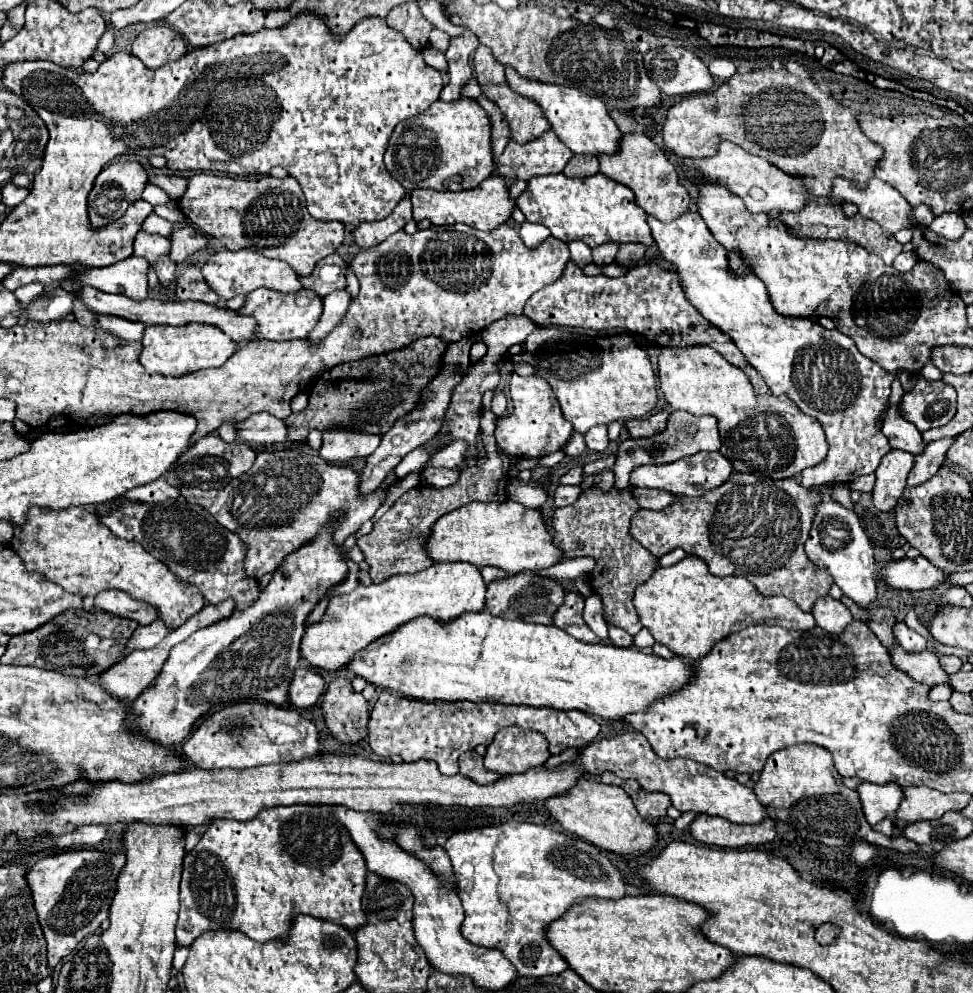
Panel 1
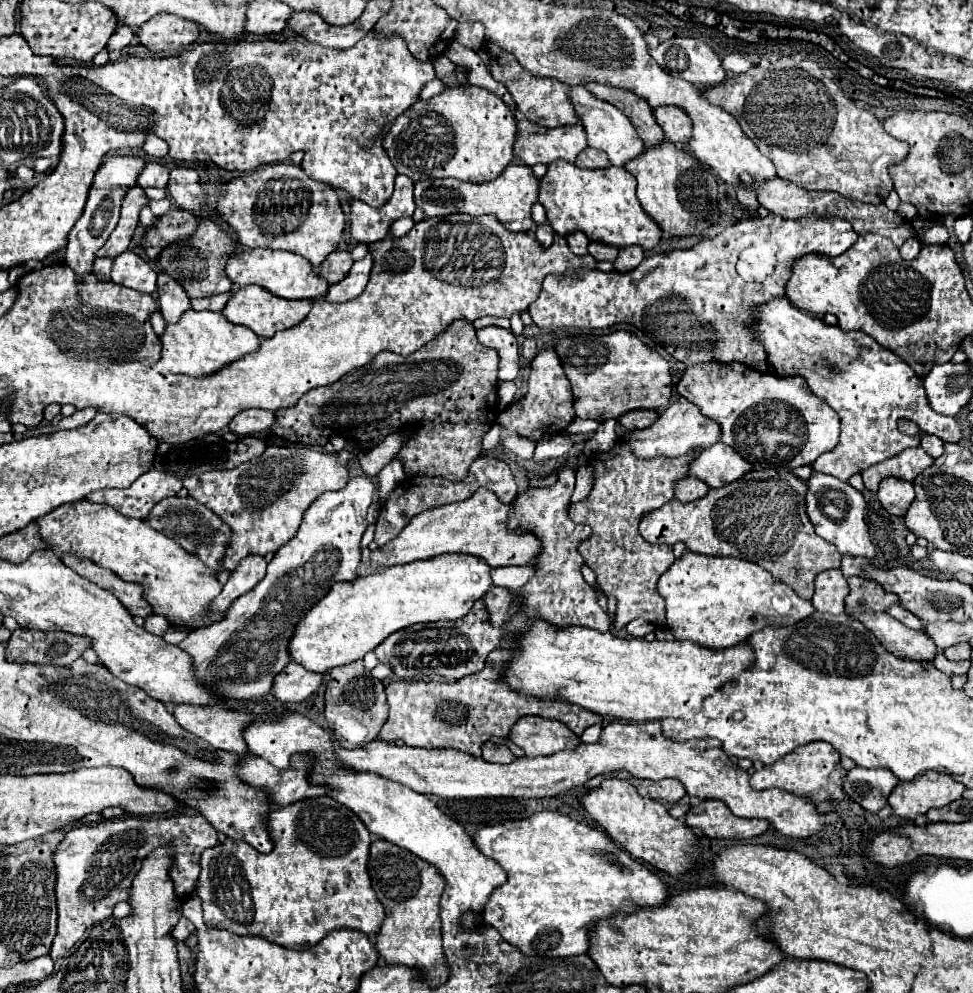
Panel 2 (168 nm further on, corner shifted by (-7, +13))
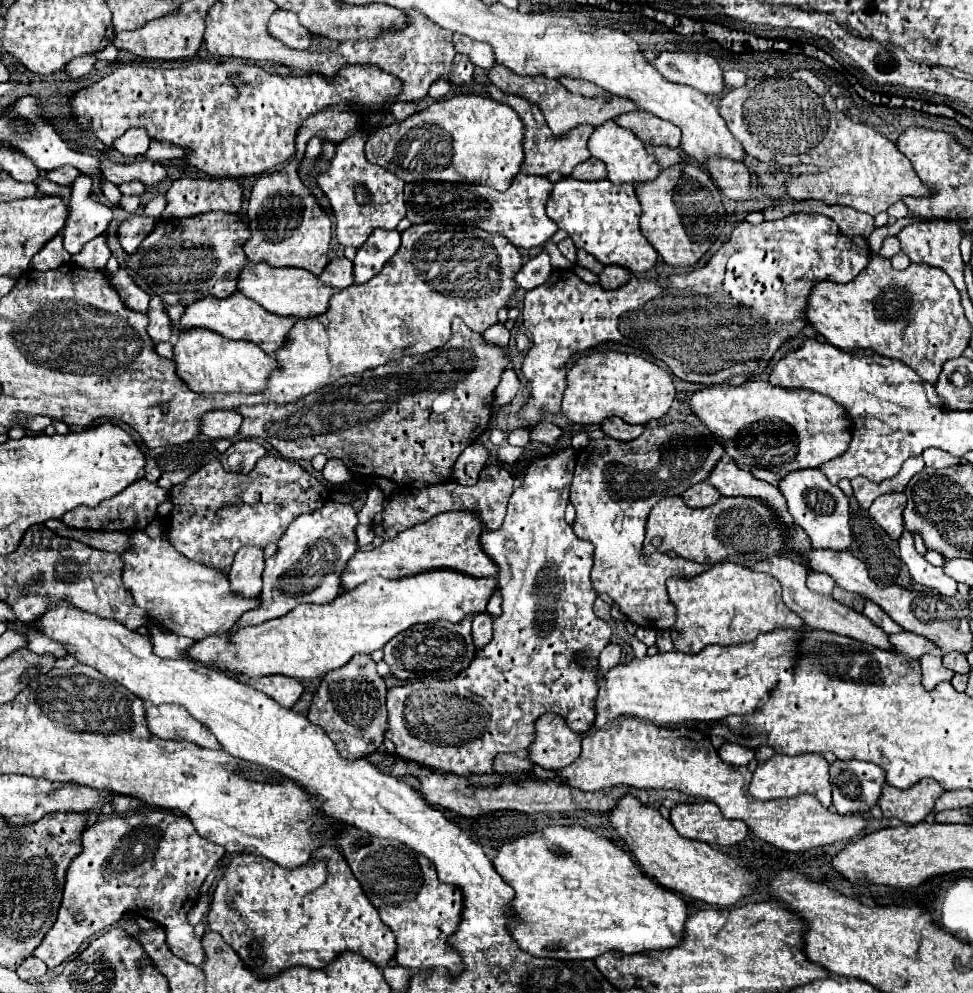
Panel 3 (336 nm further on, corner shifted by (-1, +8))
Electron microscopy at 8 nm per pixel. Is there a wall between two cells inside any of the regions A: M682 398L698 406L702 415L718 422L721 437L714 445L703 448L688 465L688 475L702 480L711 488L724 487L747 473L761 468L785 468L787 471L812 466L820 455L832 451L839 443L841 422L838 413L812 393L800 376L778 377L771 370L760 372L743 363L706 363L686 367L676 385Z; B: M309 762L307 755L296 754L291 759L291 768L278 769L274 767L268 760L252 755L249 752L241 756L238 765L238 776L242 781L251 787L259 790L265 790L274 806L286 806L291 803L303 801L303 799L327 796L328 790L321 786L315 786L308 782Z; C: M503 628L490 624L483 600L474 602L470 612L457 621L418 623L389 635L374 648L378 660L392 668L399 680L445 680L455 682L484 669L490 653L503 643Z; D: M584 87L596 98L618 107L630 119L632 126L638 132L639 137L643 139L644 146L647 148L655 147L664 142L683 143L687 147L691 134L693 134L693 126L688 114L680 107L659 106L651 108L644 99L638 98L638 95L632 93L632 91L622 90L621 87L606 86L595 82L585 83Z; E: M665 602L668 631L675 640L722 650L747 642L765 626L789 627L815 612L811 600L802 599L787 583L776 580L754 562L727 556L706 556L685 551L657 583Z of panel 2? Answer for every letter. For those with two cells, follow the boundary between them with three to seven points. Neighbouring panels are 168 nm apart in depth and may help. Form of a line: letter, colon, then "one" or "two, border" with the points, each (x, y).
A: two, border (718, 440), (731, 446), (757, 468)
B: one
C: one
D: two, border (652, 108), (651, 114), (667, 141)
E: one

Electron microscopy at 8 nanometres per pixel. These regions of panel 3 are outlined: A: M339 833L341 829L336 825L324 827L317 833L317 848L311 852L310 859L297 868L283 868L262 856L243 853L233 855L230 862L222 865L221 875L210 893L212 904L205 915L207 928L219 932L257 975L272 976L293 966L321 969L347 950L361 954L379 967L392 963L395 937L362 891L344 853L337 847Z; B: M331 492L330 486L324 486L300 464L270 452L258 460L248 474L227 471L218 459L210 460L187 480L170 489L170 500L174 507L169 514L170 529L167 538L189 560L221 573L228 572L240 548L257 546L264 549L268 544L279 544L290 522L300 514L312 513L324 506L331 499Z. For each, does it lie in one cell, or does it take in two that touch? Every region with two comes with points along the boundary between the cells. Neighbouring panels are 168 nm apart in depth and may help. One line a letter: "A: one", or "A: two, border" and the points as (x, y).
A: one
B: one

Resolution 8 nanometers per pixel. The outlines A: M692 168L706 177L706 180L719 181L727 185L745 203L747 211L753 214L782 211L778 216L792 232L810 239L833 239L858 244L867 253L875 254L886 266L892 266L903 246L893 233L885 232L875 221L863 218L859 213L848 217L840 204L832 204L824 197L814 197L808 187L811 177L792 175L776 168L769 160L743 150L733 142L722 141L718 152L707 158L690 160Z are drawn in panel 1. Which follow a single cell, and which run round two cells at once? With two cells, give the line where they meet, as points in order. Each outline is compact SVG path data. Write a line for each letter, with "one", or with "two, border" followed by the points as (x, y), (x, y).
A: two, border (814, 198), (810, 199), (797, 211), (782, 211)

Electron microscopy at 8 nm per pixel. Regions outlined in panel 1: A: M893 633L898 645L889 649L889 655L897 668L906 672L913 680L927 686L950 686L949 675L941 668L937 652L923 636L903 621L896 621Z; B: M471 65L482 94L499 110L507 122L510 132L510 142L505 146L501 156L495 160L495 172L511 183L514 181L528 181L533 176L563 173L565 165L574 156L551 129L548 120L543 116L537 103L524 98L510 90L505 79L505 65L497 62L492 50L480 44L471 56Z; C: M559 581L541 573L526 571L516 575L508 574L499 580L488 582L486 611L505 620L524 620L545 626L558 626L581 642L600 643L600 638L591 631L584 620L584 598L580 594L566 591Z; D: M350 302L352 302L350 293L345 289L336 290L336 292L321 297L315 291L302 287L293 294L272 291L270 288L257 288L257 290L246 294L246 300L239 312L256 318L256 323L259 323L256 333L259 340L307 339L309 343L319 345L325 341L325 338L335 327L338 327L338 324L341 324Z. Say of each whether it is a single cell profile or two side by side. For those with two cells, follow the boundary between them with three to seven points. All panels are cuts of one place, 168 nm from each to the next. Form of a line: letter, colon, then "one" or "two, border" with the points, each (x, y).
A: two, border (898, 645), (910, 652), (922, 651), (930, 647)
B: two, border (549, 129), (525, 142), (510, 140)
C: two, border (566, 591), (562, 603), (552, 617), (553, 624)
D: two, border (323, 297), (322, 312), (307, 338)

